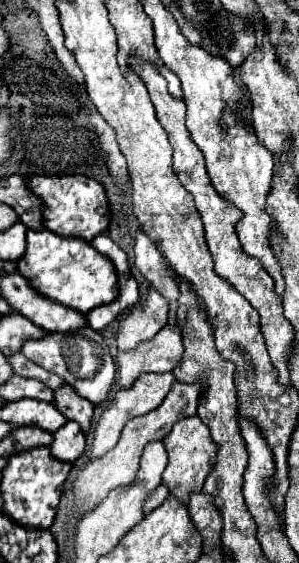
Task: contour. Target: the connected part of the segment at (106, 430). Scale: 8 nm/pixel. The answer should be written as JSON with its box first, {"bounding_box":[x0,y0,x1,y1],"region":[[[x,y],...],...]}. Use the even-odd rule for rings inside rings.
{"bounding_box":[87,374,175,462],"region":[[[143,374],[143,376],[139,376],[139,380],[131,386],[131,390],[117,390],[115,396],[113,396],[113,400],[111,400],[109,406],[103,410],[103,414],[101,414],[97,426],[95,426],[93,446],[91,446],[89,454],[87,454],[89,462],[101,458],[107,450],[111,450],[111,448],[119,442],[121,430],[123,430],[123,426],[125,426],[131,418],[155,410],[155,408],[163,402],[163,398],[167,396],[167,392],[169,392],[169,388],[171,388],[173,382],[175,382],[175,376],[173,376],[173,374]]]}

